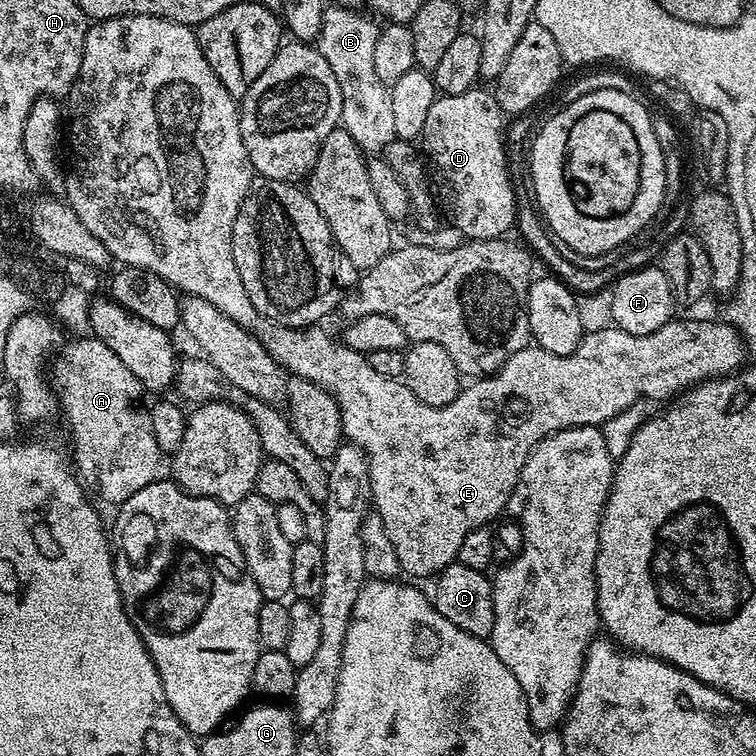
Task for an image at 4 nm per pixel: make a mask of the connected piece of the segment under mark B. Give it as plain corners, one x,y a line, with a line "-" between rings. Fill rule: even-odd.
325,7
322,14
322,30
320,36
314,42
315,47
320,49
322,58
330,62
330,70
334,78
338,78
338,86
342,94
342,110
340,111
340,124
358,142
358,146
368,154
376,154
383,150
386,145
396,139
394,130
394,113
390,106
390,91
374,74
374,46
376,45
377,25
372,25
366,17
360,16
359,11
350,8

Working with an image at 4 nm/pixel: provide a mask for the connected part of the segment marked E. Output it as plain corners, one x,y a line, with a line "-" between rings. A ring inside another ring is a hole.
111,16
108,20
95,21
89,27
84,39
84,53
82,54
82,66
80,73
66,97
66,144
72,147
72,153
68,156
68,172
66,168
66,203
71,207
78,218
82,220
86,229
90,230
96,238
110,252
113,261
130,268
145,268
154,274
167,280
173,288
181,293
206,298
226,318
238,322
238,326
247,328
252,335
262,342
264,349
276,359
281,368
291,375
301,376
307,380
313,380
321,384
328,393
336,399
340,407
340,417
344,427
343,439
349,444
356,445
364,451
364,457
368,460
368,473
370,474
370,486
372,487
372,504
374,512
381,516
386,534
393,543
394,552
400,563
401,573
409,572
412,576
435,577
443,572
447,564
453,563
458,554
458,546
462,546
462,538
470,534
473,528
483,528
491,525
492,519
499,512
503,513
508,506
508,499
512,496
514,486
522,474
522,466
528,461
529,454
536,449
547,436
561,432
567,428
586,428
589,426
603,426
610,418
614,418
620,412
625,412
630,405
637,403
640,396
649,396
652,400
664,400
675,397
677,394
690,388
693,384
700,384
703,380
715,380
717,376
730,376
746,360
744,341
739,332
731,324
723,319
717,320
679,320
673,318
666,326
654,330
654,334
626,334
626,330
615,326
608,328
596,328
585,331
580,340
580,345
569,356
562,354
550,354
550,350
539,346
529,346
518,350
508,361
501,366
499,372
493,372
490,376
476,378
469,386
461,387
460,393
446,406
426,406
416,395
408,389
403,379
395,380
386,378
386,374
378,374
374,366
370,366
367,355
363,352
350,350
339,339
331,340
320,326
307,328
289,328
283,324
275,323
265,318
264,315
250,302
250,294
246,294
246,286
242,286
242,278
238,274
238,266
234,266
234,250
232,249
232,223
238,218
238,210
246,198
246,194
252,189
254,169
250,158
246,154
246,146
242,142
242,130
240,129
240,109
237,101
218,82
210,62
202,54
199,42
196,41
196,33
189,25
179,24
173,20
167,20
161,16

